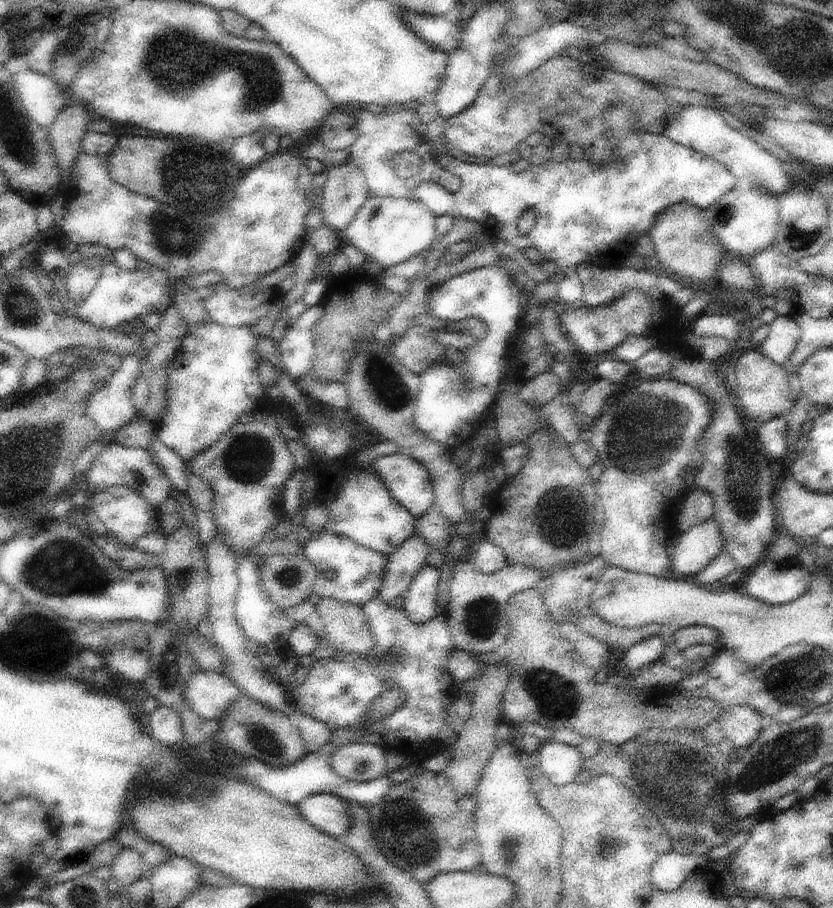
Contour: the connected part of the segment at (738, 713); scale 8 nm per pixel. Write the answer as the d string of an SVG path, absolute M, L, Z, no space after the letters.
M744 705L730 706L720 713L717 720L726 739L731 740L738 750L750 748L763 731L763 715Z

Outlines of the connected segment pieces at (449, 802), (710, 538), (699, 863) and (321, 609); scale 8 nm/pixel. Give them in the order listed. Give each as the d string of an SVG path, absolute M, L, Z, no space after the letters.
M421 770L402 784L392 784L390 792L369 809L374 840L382 854L400 870L410 872L420 884L428 884L442 872L476 871L481 869L481 846L475 832L476 795L456 796L445 771Z
M714 518L680 535L672 547L673 577L696 579L697 574L724 550L722 528Z
M672 850L662 854L652 868L655 888L672 892L678 890L692 875L702 870L711 861L704 854L680 854Z
M320 597L315 606L329 646L360 658L368 659L371 656L378 640L370 630L363 606L328 597Z

